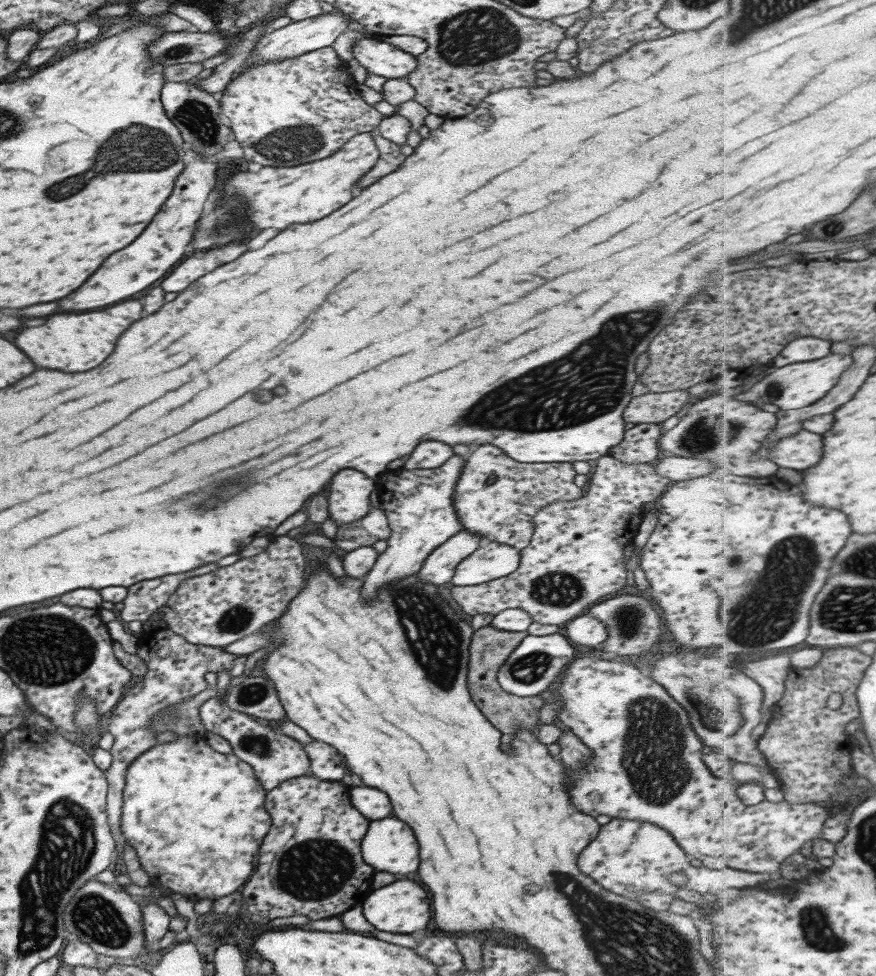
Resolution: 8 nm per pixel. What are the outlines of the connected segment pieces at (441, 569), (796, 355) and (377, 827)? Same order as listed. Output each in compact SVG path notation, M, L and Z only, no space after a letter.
M465 529L457 531L443 544L434 548L418 570L418 577L430 585L449 582L455 567L484 543L481 536Z
M811 337L795 339L779 354L774 366L781 368L788 364L826 358L829 354L832 354L831 343L831 341Z
M373 820L361 840L363 862L389 874L409 874L417 870L417 844L401 820Z

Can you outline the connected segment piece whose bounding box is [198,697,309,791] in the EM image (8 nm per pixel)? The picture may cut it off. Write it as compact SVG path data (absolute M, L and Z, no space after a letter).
M218 697L205 700L198 708L198 715L207 732L213 732L227 740L231 752L251 766L258 783L266 791L275 788L284 780L297 778L309 771L309 759L299 742L278 732L272 723L262 726L255 722L253 716L230 712L226 703L219 701Z

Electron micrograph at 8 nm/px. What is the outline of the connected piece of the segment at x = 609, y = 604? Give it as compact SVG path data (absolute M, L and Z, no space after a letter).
M621 594L613 596L603 602L594 604L585 610L585 614L599 620L607 631L607 638L599 646L603 652L613 652L617 656L631 656L631 654L643 654L663 640L660 629L661 616L659 610L648 596L633 596L633 594Z

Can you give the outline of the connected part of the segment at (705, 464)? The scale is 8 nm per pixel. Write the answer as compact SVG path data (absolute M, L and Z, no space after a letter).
M677 456L659 458L653 465L655 474L664 476L671 483L694 479L705 476L708 472L719 470L711 461Z

